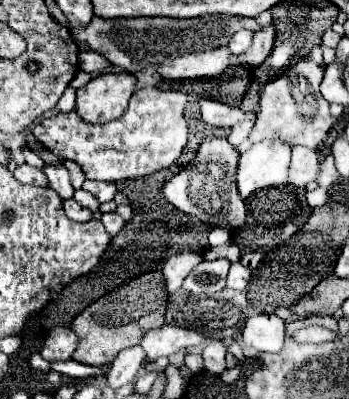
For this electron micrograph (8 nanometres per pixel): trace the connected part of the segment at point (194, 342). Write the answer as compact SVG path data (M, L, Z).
M162 325L158 329L152 329L144 335L142 347L148 355L148 359L158 359L158 357L168 357L172 353L178 353L180 349L190 349L206 343L204 335L200 331L176 327L176 325Z

